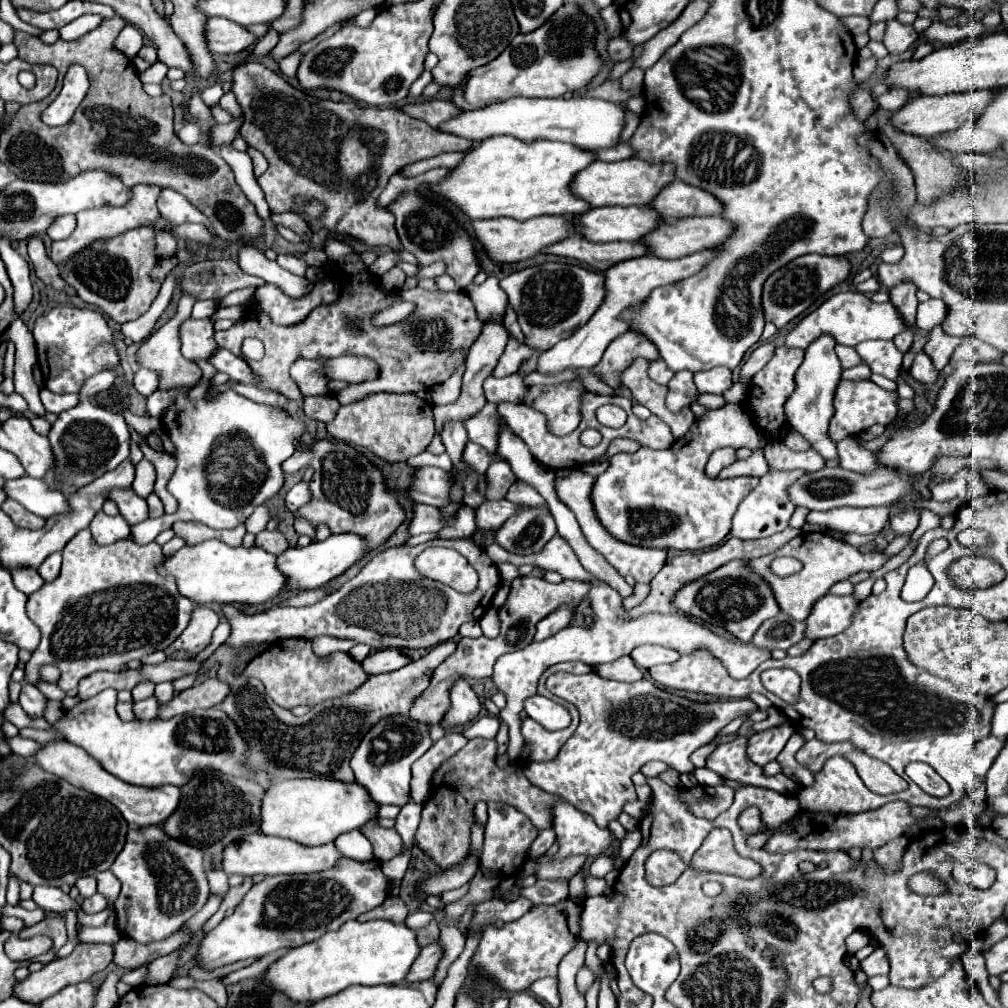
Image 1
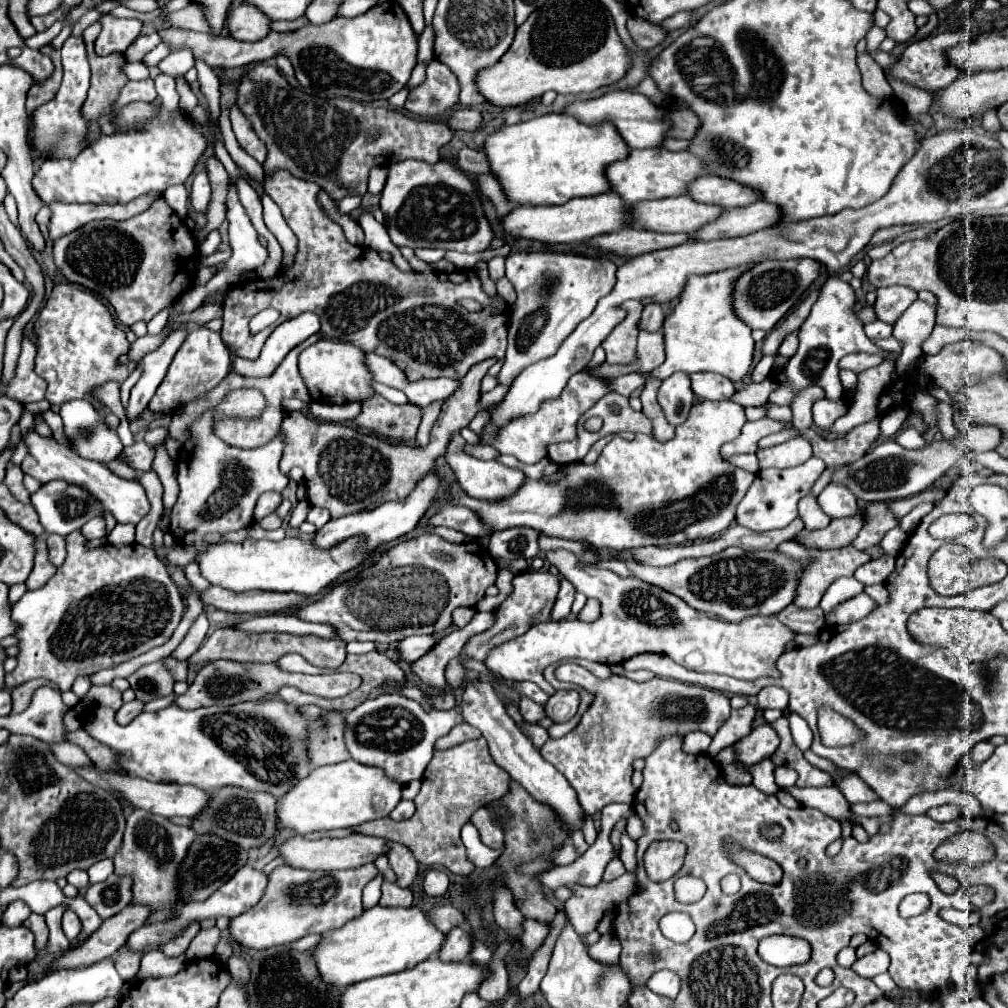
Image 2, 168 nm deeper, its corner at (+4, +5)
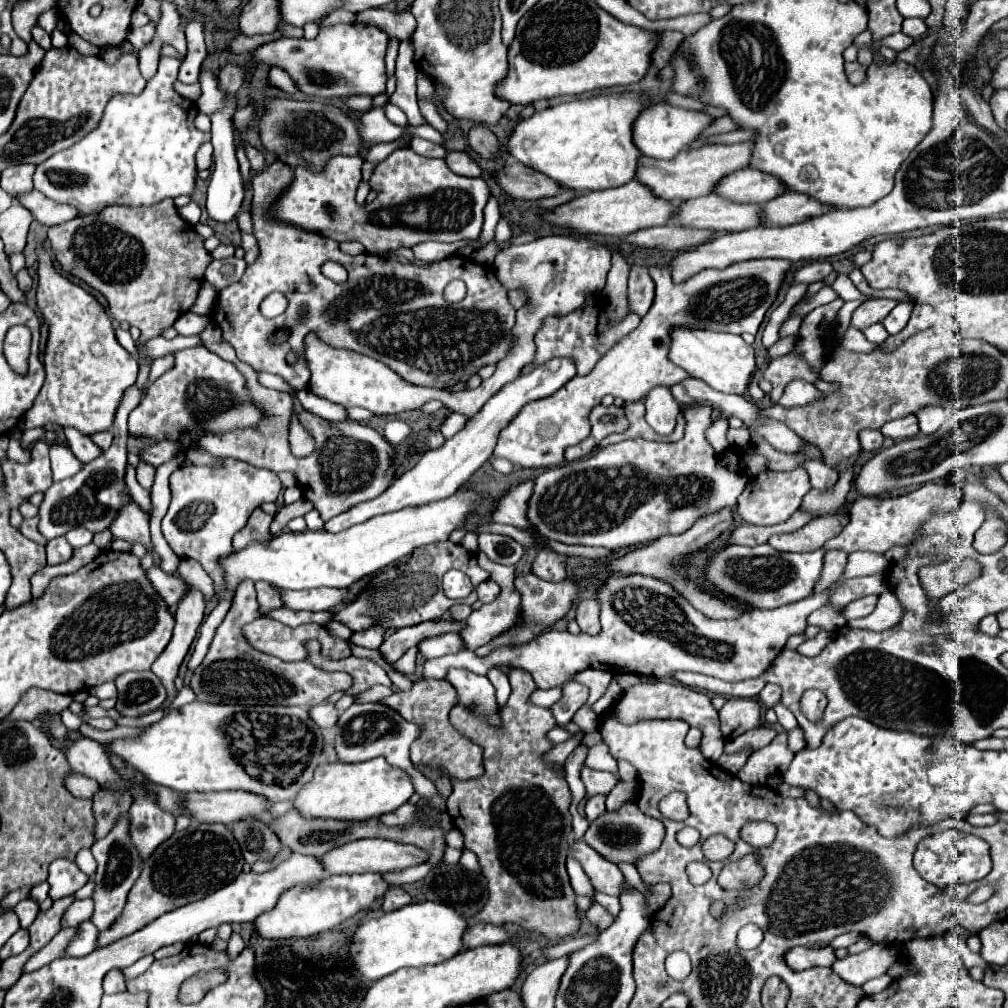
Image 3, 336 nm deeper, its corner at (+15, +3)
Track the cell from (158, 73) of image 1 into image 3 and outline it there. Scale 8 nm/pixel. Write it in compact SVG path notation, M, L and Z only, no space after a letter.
M162 57L156 75L148 81L140 95L122 95L118 93L108 101L100 125L80 139L76 145L52 155L44 163L36 167L34 173L34 187L42 191L56 203L66 203L76 207L82 215L98 213L108 205L128 205L128 207L142 207L142 205L156 205L162 199L174 199L180 195L192 195L196 189L196 161L194 155L204 141L210 141L208 133L196 129L194 119L198 115L196 103L188 101L174 91L174 81L178 77L180 61L172 57Z

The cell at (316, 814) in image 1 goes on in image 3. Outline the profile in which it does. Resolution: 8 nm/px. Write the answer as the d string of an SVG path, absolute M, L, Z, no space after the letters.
M376 757L364 763L322 763L316 767L314 777L296 795L296 809L304 817L328 817L342 821L364 821L390 813L416 793L412 779L402 769L388 765L384 757Z

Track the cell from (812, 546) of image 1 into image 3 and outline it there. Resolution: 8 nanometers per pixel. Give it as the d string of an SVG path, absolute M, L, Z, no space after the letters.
M828 551L826 553L824 571L816 585L816 593L822 593L826 587L830 587L834 581L838 581L838 577L842 575L842 571L846 567L846 559L848 559L848 555L844 551Z

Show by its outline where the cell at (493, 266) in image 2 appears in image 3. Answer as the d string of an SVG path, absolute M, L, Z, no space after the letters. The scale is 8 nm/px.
M500 218L495 231L495 241L497 241L499 245L501 245L503 241L508 240L512 235L511 228L508 225L505 218Z

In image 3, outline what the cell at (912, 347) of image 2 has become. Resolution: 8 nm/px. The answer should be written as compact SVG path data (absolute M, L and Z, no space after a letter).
M908 301L908 303L898 303L898 305L890 311L890 315L882 321L882 325L886 327L886 331L888 331L890 335L896 335L896 333L900 333L900 331L906 327L906 323L908 323L908 319L910 319L910 313L912 313L912 307L914 307L912 301Z

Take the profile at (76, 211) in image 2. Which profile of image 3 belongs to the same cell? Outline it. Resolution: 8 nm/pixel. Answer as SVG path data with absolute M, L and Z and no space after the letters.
M32 189L28 193L22 193L20 197L16 197L16 201L20 205L24 205L34 215L34 219L38 219L40 223L44 223L48 227L60 225L62 221L70 221L72 217L78 217L78 211L74 207L50 201L48 197L44 197L36 189Z

